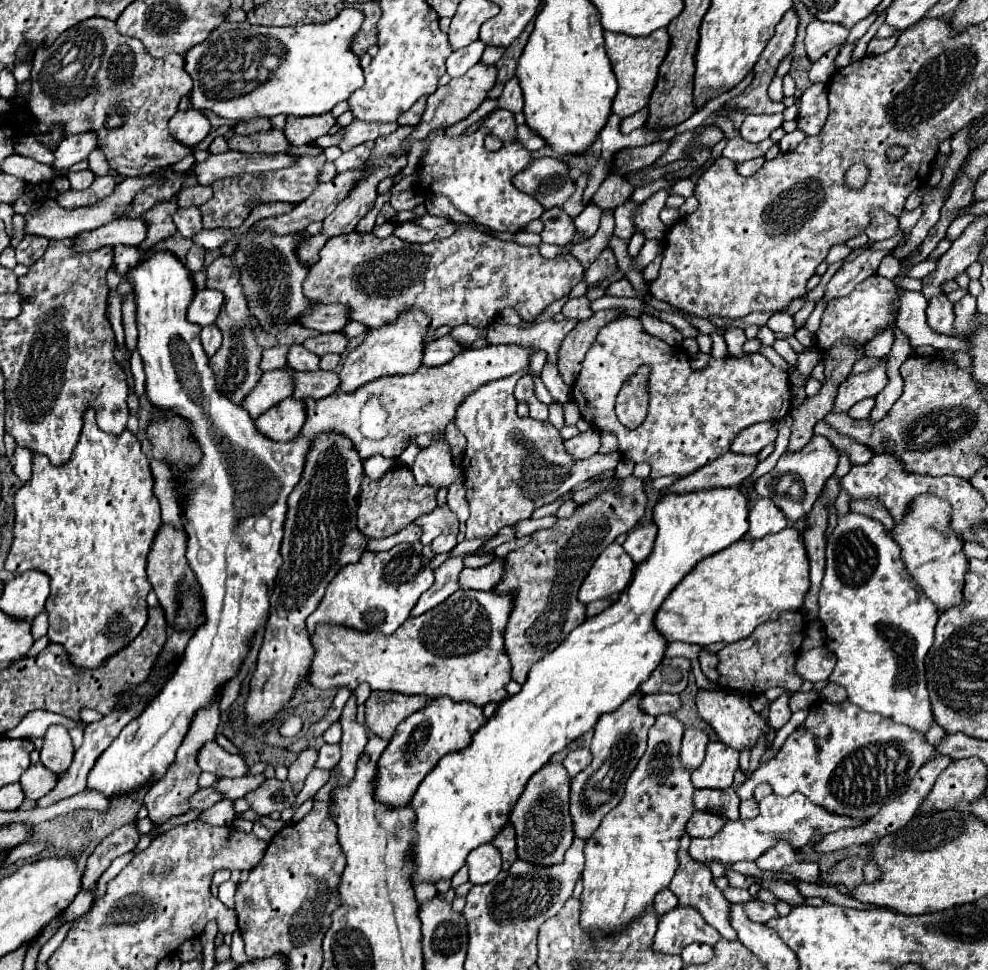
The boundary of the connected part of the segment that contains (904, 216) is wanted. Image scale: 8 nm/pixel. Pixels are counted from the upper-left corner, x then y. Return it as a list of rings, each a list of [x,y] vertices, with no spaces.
[[[919,206],[913,211],[902,212],[901,215],[898,217],[900,229],[905,232],[905,236],[898,244],[896,249],[904,246],[905,242],[909,237],[909,232],[912,230],[917,221],[920,219],[922,212],[923,212],[922,206]]]

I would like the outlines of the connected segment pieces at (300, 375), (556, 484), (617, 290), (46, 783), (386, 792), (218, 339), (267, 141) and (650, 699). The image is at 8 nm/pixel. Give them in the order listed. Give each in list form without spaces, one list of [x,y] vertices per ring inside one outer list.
[[[292,370],[294,378],[294,398],[296,400],[306,400],[306,398],[324,398],[330,396],[338,384],[340,378],[336,372],[326,372],[326,370],[316,370],[316,372],[296,372]]]
[[[522,370],[520,374],[512,374],[508,378],[502,378],[498,382],[490,382],[476,392],[472,392],[456,414],[456,428],[460,434],[466,436],[468,446],[462,458],[462,474],[464,474],[464,488],[466,488],[466,500],[470,504],[470,518],[466,520],[466,540],[480,538],[482,542],[488,542],[494,534],[498,534],[500,528],[508,524],[516,524],[520,520],[530,518],[530,514],[544,506],[554,502],[564,492],[572,490],[574,486],[582,484],[584,480],[598,476],[606,470],[616,468],[620,462],[620,454],[594,454],[588,460],[574,460],[564,450],[564,440],[560,438],[558,430],[550,422],[538,422],[532,418],[518,418],[516,414],[516,398],[514,398],[514,384],[520,376],[528,372]]]
[[[622,278],[620,282],[612,282],[612,286],[608,286],[606,296],[634,296],[634,298],[644,298],[640,294],[636,294],[630,286],[630,282],[626,278]]]
[[[42,762],[30,764],[30,768],[20,778],[22,790],[30,800],[38,800],[44,794],[48,794],[56,786],[56,782],[58,782],[58,776],[52,770],[48,770]]]
[[[446,696],[430,702],[428,706],[424,706],[424,710],[412,714],[408,722],[402,722],[402,726],[396,728],[396,734],[392,736],[390,744],[376,764],[378,772],[374,778],[374,800],[390,808],[408,806],[418,784],[438,764],[438,760],[446,754],[468,748],[474,732],[484,722],[486,718],[482,714],[482,708],[470,702],[452,702]]]
[[[204,326],[202,328],[202,346],[204,346],[204,352],[206,356],[214,356],[214,352],[220,348],[222,344],[222,332],[218,326]]]
[[[270,130],[270,132],[258,132],[250,136],[234,134],[228,138],[228,148],[236,152],[288,152],[292,144],[284,138],[282,130]]]
[[[650,694],[642,698],[640,708],[650,716],[676,714],[682,708],[682,702],[680,702],[680,696],[676,694]]]

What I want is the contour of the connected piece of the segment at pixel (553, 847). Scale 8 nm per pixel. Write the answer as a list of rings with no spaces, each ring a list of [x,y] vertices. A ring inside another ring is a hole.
[[[546,764],[538,770],[510,812],[510,824],[516,828],[518,858],[534,866],[556,866],[564,862],[564,854],[574,840],[574,826],[568,812],[570,776],[562,764]]]

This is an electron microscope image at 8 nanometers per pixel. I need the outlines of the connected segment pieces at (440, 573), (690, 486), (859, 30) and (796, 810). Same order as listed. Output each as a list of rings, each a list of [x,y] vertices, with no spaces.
[[[462,556],[450,558],[450,560],[446,560],[440,568],[436,568],[436,570],[434,570],[436,582],[428,588],[428,592],[424,592],[424,594],[420,596],[420,600],[418,600],[418,604],[414,606],[410,618],[416,618],[416,616],[420,616],[420,614],[428,612],[430,608],[434,608],[434,606],[438,606],[440,602],[444,602],[452,592],[456,592],[456,590],[458,590],[458,582],[456,582],[456,580],[458,580],[458,572],[460,572],[462,568],[464,568],[464,566],[462,566]]]
[[[728,452],[710,464],[702,466],[694,474],[676,480],[666,488],[670,494],[688,494],[698,490],[712,490],[712,488],[726,488],[726,486],[740,486],[754,470],[756,470],[756,456],[734,454]]]
[[[874,10],[867,18],[858,22],[851,30],[846,43],[856,43],[858,42],[868,31],[871,24],[876,20],[877,12]]]
[[[794,792],[790,796],[776,796],[770,794],[764,800],[760,800],[760,814],[756,818],[750,820],[742,820],[738,818],[736,822],[726,822],[726,826],[712,838],[694,838],[688,852],[696,862],[710,862],[720,860],[724,864],[736,862],[736,860],[756,860],[762,852],[766,852],[768,848],[772,848],[778,840],[788,840],[794,848],[802,848],[810,838],[812,838],[812,830],[830,830],[834,822],[834,830],[840,828],[850,828],[850,826],[860,826],[862,822],[852,822],[846,816],[836,816],[832,818],[830,812],[826,812],[824,808],[812,804],[804,794]]]

